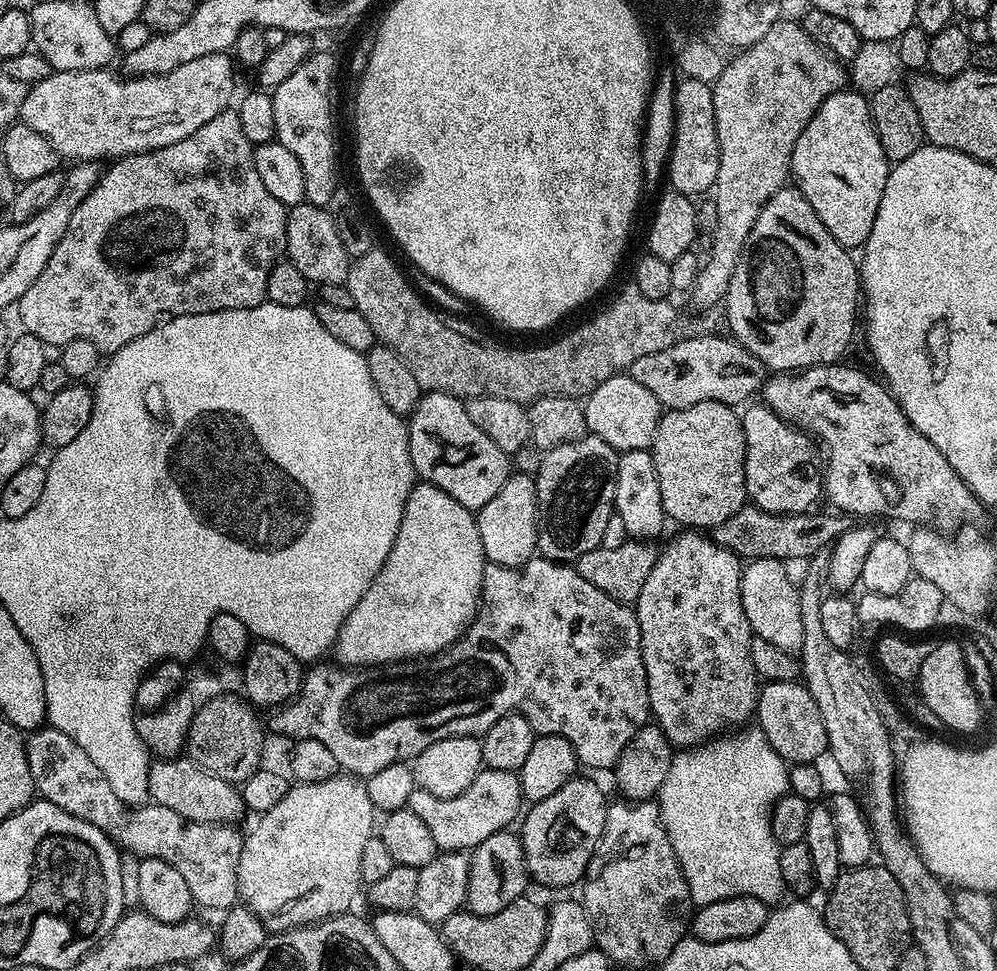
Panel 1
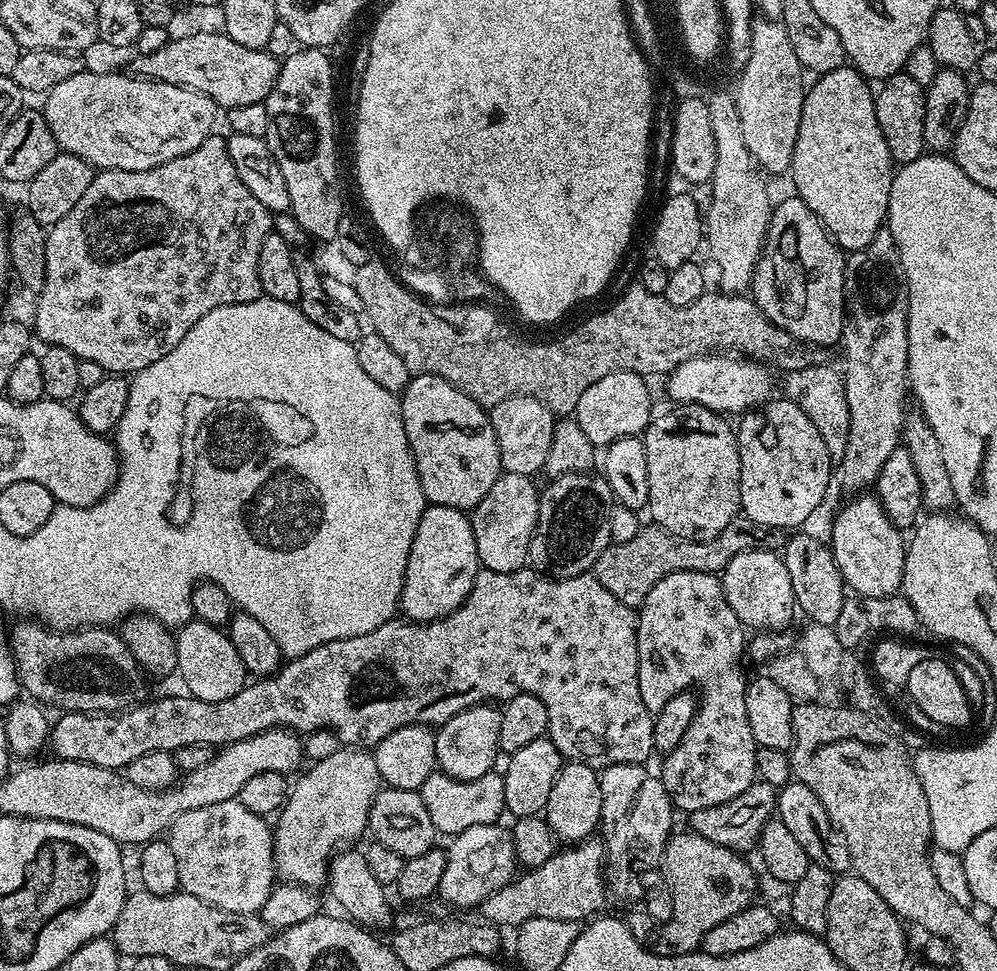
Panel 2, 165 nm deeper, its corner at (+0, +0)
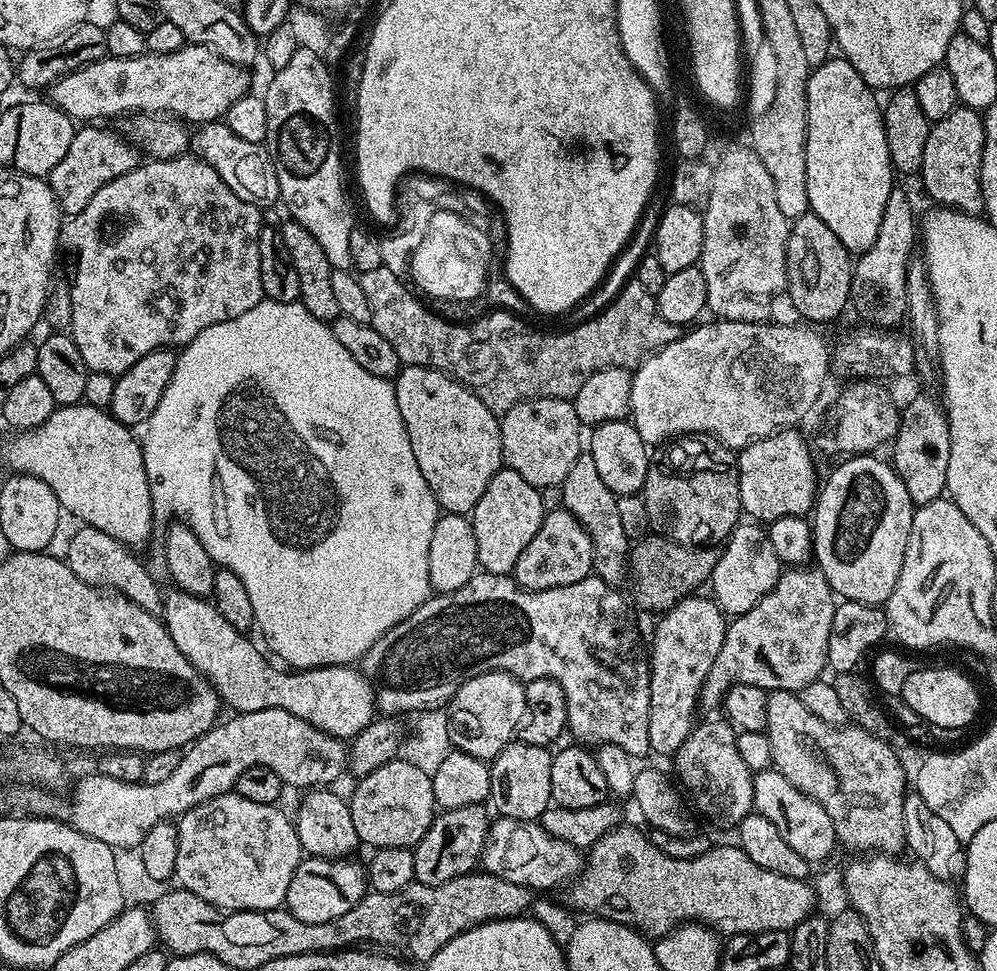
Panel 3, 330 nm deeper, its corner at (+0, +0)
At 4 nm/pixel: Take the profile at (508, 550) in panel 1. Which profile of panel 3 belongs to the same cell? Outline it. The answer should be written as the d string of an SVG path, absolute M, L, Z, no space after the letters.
M506 466L500 467L494 474L494 478L490 478L490 486L486 486L482 498L478 498L478 506L474 506L474 510L470 514L474 526L474 538L478 542L479 567L490 574L509 575L515 569L522 550L526 550L526 545L530 543L530 538L534 538L534 534L538 534L538 526L542 526L545 511L539 488L530 486L530 482L526 482L526 478L522 478L522 474L518 474Z

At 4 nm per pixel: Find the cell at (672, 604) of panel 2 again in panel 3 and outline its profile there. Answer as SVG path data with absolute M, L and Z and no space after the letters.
M689 594L680 600L673 608L668 609L659 617L656 624L656 633L652 636L650 644L650 749L660 756L672 758L676 751L691 734L694 721L692 711L697 711L700 691L706 682L706 674L710 674L710 666L714 666L714 658L718 658L718 650L722 650L726 617L721 612L715 600L704 594Z

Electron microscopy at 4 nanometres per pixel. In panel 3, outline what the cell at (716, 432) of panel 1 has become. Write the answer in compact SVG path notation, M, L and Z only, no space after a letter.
M699 434L675 437L657 452L660 453L657 456L655 453L648 461L648 473L642 493L651 527L659 535L689 546L716 546L727 540L742 520L737 453L712 436Z

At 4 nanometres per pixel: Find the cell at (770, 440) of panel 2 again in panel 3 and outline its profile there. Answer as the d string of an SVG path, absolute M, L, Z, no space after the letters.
M785 430L776 432L753 444L747 444L738 452L740 470L740 507L748 512L753 521L771 522L787 516L808 516L813 511L818 495L818 479L816 480L816 464L812 461L812 452L808 444L799 436L799 431Z

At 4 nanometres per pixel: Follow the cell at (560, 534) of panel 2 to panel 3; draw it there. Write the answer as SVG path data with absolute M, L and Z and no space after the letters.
M561 506L545 511L542 526L538 526L538 534L530 538L526 550L522 550L514 569L514 579L527 592L550 590L554 586L570 586L574 582L582 582L593 575L592 571L592 543L590 534L570 514L568 509Z

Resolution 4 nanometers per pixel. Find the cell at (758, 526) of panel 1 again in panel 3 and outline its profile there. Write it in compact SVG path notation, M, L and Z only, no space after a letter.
M648 534L631 545L627 575L632 580L635 607L644 612L663 614L685 596L695 593L709 583L716 565L717 549L712 546L679 544L659 534Z

